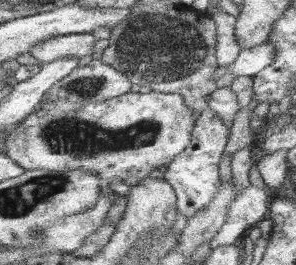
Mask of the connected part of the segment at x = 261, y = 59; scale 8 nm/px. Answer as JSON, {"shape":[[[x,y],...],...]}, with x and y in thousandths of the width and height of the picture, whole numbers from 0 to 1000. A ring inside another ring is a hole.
{"shape":[[[892,158],[851,181],[814,181],[794,245],[777,257],[740,253],[726,279],[726,302],[740,302],[764,275],[791,275],[797,287],[861,294],[872,275],[905,257],[932,215],[932,174],[919,158]]]}

